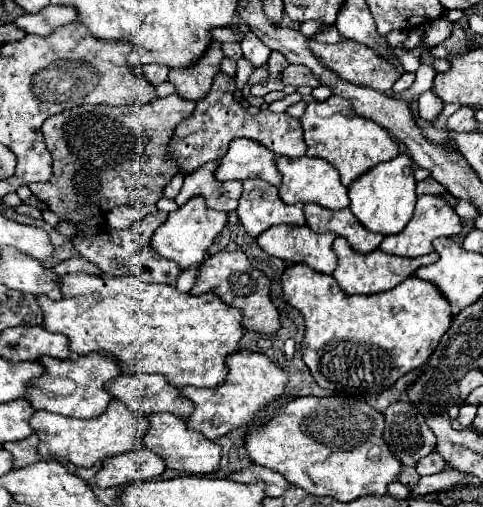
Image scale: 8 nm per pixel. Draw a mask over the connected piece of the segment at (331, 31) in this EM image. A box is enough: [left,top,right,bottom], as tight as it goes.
[316,26,342,44]

